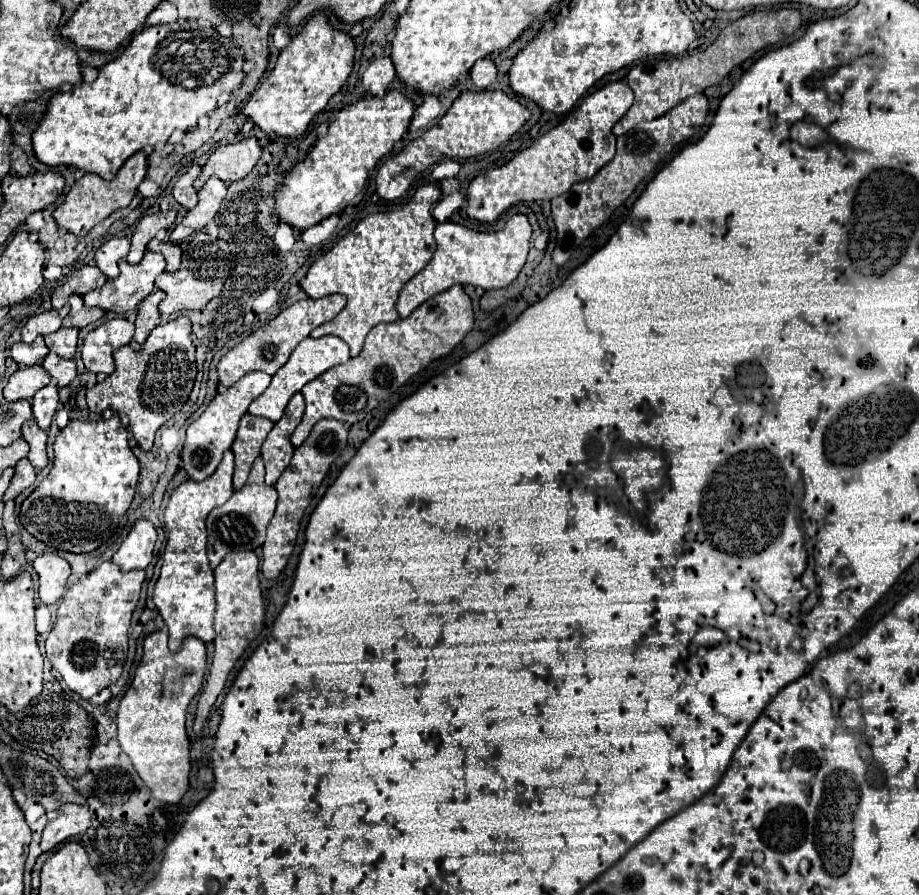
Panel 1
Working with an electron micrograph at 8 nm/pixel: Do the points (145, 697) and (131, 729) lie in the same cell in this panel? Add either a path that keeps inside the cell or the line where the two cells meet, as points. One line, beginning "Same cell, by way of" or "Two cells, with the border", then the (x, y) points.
Same cell, by way of (133, 709)

